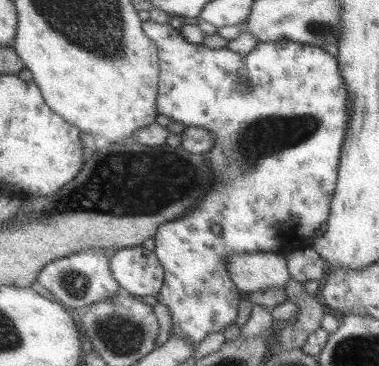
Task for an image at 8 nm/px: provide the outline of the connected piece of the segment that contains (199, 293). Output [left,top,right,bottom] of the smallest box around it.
[143,19,347,350]

